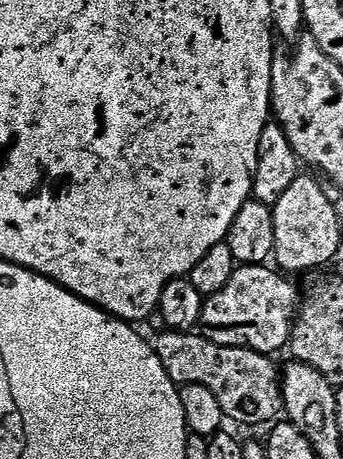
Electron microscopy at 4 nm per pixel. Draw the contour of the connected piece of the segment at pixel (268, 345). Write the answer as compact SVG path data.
M244 264L236 267L228 284L203 301L201 328L207 339L221 346L248 348L254 352L276 354L282 348L284 351L291 343L291 331L301 307L300 289L295 289L286 279L290 280L271 266Z

